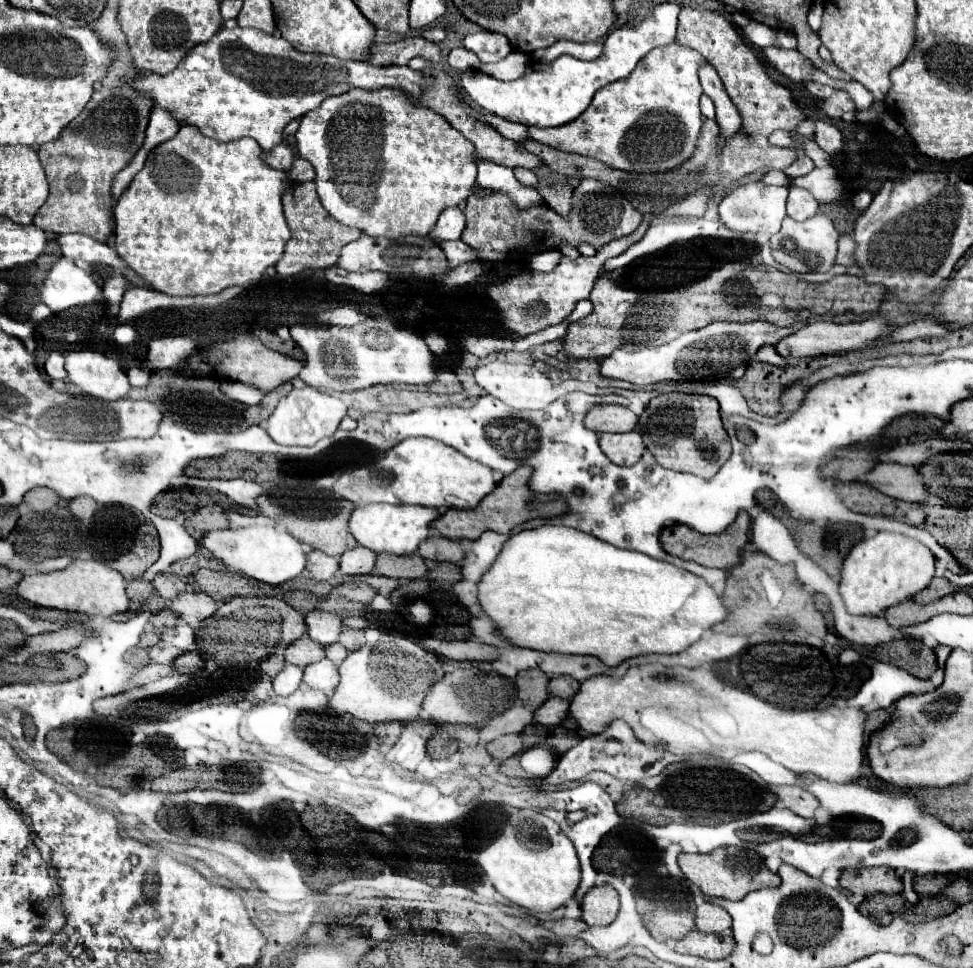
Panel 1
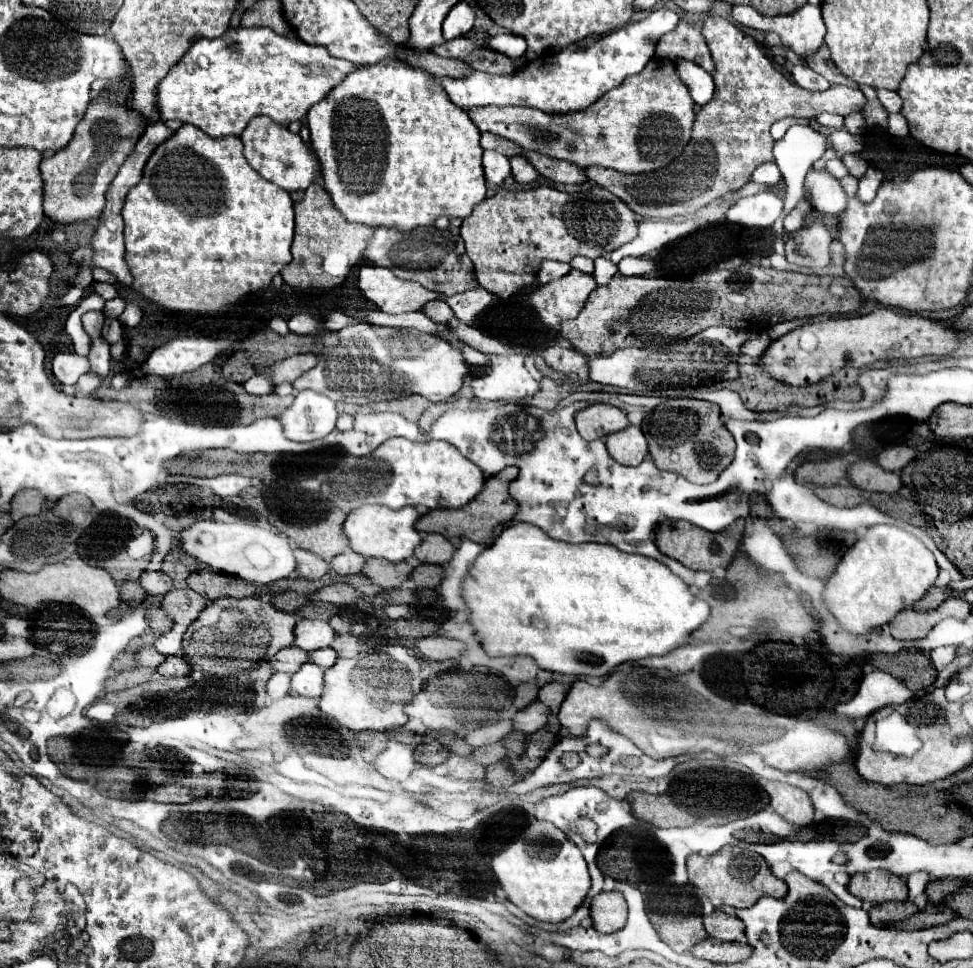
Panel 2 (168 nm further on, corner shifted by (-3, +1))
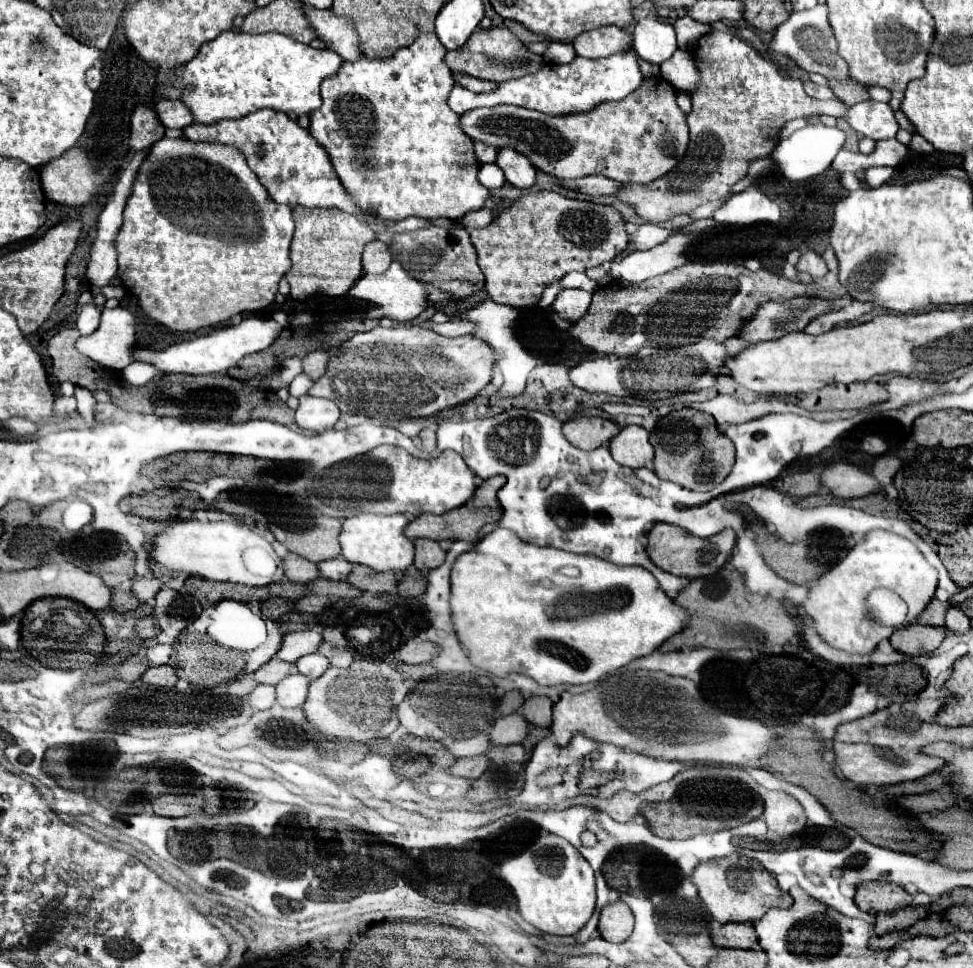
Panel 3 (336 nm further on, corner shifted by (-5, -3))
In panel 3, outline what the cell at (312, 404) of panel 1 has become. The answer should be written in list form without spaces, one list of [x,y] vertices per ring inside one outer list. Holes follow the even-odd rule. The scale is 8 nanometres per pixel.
[[[303,395],[303,397],[299,397],[295,423],[303,431],[325,433],[325,431],[335,427],[339,415],[341,415],[341,411],[339,411],[339,407],[331,399]]]

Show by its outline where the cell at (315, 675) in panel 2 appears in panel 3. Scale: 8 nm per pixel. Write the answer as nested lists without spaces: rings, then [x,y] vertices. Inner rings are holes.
[[[289,675],[277,685],[277,703],[283,707],[301,707],[307,699],[309,683],[311,679],[307,675]]]

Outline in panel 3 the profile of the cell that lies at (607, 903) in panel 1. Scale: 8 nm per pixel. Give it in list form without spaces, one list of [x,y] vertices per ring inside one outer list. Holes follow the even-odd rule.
[[[623,901],[609,903],[601,909],[599,933],[611,943],[625,941],[633,931],[633,913]]]

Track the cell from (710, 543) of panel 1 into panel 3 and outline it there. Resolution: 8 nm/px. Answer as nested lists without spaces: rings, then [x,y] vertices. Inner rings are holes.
[[[657,523],[647,537],[649,537],[647,553],[657,563],[657,567],[683,577],[707,577],[717,573],[729,561],[737,541],[737,533],[733,529],[725,529],[709,539],[703,539],[683,531],[677,525],[667,525],[667,523]]]

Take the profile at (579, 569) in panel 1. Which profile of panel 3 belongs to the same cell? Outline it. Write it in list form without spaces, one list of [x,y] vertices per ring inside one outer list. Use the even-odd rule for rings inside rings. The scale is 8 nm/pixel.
[[[495,529],[493,533],[485,535],[471,551],[467,551],[465,555],[461,555],[455,561],[453,571],[451,571],[451,613],[453,613],[453,625],[459,635],[459,641],[467,649],[473,665],[477,665],[479,669],[483,669],[491,675],[497,675],[497,677],[505,677],[509,673],[523,673],[523,675],[535,679],[539,685],[581,685],[581,683],[599,681],[603,675],[625,667],[633,659],[651,655],[653,651],[657,651],[661,647],[663,641],[667,641],[675,633],[683,631],[689,623],[687,609],[677,605],[671,597],[667,597],[661,591],[659,581],[651,575],[651,571],[647,571],[639,565],[627,565],[627,567],[615,565],[615,563],[609,563],[595,555],[577,555],[577,553],[567,553],[561,549],[539,547],[539,545],[519,539],[519,535],[515,535],[509,529]]]

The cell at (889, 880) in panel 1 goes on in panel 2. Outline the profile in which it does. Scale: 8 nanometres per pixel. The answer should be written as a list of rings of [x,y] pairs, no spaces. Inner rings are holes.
[[[869,871],[869,873],[853,875],[847,889],[857,899],[869,903],[907,899],[907,885],[889,871]]]

